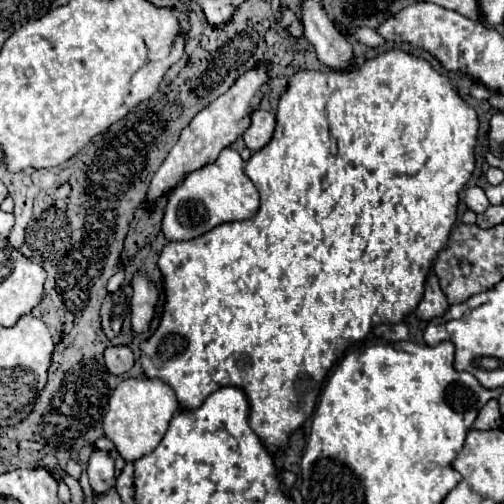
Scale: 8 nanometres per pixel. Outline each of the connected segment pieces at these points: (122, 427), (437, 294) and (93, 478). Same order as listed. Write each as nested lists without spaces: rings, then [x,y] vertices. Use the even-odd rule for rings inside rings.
[[[150,378],[122,380],[108,402],[108,412],[102,420],[102,430],[104,436],[114,442],[118,454],[126,462],[134,462],[144,454],[150,454],[160,444],[160,438],[164,436],[170,418],[178,408],[180,406],[174,390],[162,380],[150,380]]]
[[[430,272],[426,278],[426,284],[424,284],[424,296],[416,308],[416,314],[424,320],[432,320],[432,318],[438,318],[440,314],[444,314],[446,310],[448,310],[448,300],[446,300],[444,292],[440,290],[436,274]]]
[[[94,450],[88,462],[88,478],[92,490],[100,496],[106,494],[110,488],[116,486],[116,474],[114,474],[114,460],[108,456],[108,452]]]

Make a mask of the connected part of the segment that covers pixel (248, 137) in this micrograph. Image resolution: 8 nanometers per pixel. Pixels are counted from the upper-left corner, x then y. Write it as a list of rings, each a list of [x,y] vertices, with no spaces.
[[[256,110],[252,114],[252,124],[244,132],[242,138],[244,138],[246,146],[252,152],[256,152],[256,150],[264,148],[272,140],[274,128],[276,128],[276,116],[272,112],[266,112],[266,110]]]

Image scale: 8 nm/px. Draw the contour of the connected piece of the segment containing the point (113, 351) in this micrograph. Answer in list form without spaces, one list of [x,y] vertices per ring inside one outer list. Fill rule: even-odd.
[[[108,346],[104,352],[104,360],[106,360],[106,368],[112,374],[124,374],[134,364],[134,356],[128,346]]]

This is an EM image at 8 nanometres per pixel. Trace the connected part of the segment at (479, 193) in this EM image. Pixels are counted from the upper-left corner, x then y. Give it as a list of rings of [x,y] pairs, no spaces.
[[[480,186],[466,188],[464,202],[466,202],[468,210],[472,210],[472,212],[476,212],[476,214],[484,212],[484,210],[490,206],[490,202],[488,202],[488,198],[486,198],[486,194],[484,194],[484,190],[482,190]]]

